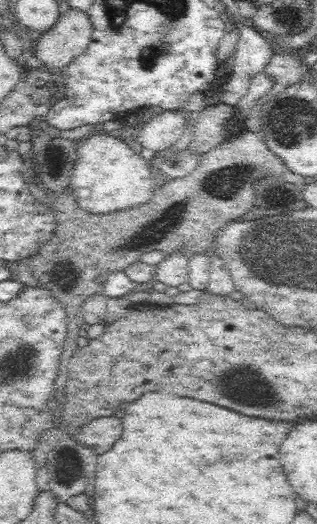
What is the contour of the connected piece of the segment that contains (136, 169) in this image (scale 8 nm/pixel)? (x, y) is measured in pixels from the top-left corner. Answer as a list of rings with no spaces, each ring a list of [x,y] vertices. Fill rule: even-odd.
[[[100,132],[81,138],[76,145],[77,163],[69,189],[80,208],[93,214],[105,214],[129,207],[138,208],[137,204],[151,200],[161,178],[149,162],[122,139]]]

